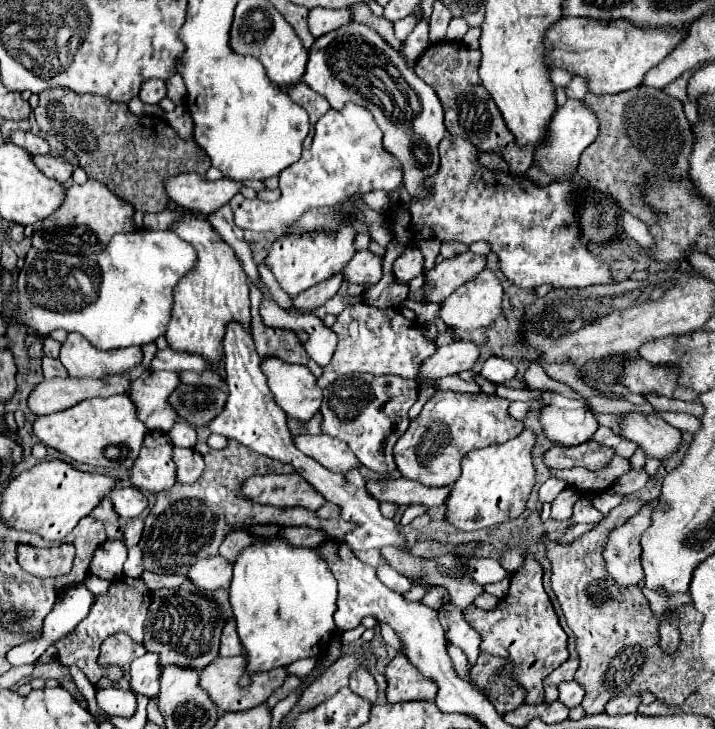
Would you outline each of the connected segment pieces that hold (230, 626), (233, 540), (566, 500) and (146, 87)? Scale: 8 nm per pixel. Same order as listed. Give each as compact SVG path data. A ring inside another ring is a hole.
M230 620L226 626L224 626L224 632L222 632L222 640L220 640L220 656L238 656L238 654L244 654L244 646L238 638L238 632L236 632L236 622Z
M232 530L232 532L226 534L226 538L224 538L224 542L222 542L222 546L220 546L220 554L222 554L226 560L234 562L236 556L238 556L238 552L240 552L244 546L248 546L250 542L254 542L254 538L248 536L248 532L244 532L244 530Z
M564 488L552 502L552 514L550 518L554 520L566 520L568 516L572 516L572 508L574 508L574 502L578 500L580 496L576 496L576 492L568 492L568 488Z
M148 80L142 84L140 94L138 94L146 104L158 104L166 96L166 82L164 80Z

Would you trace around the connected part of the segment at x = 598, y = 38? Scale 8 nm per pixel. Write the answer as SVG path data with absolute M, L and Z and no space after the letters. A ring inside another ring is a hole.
M562 18L546 34L546 60L552 68L568 68L576 76L590 80L592 94L618 94L642 86L648 70L658 66L684 38L688 26L682 28L638 28L630 20L594 20L594 18Z

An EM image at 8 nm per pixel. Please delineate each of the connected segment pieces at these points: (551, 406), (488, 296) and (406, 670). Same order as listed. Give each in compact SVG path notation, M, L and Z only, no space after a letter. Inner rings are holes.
M550 394L540 408L540 422L546 436L564 446L574 446L590 440L598 430L594 414L582 400L572 400L562 394Z
M484 268L472 282L460 286L454 294L450 294L442 304L440 304L440 318L450 326L450 328L462 328L462 330L472 330L480 326L490 326L494 318L502 314L502 298L504 298L504 288L498 280L498 276Z
M402 654L386 668L386 700L388 702L410 702L410 700L434 700L438 694L438 684L432 678L420 674L420 670L410 664L410 660Z

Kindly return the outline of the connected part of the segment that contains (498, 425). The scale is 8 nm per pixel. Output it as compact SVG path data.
M438 390L424 404L422 412L410 422L408 430L402 434L402 438L394 446L394 460L396 460L400 474L424 486L452 486L460 478L460 462L466 452L474 448L484 448L490 444L506 442L524 430L524 424L520 420L514 420L508 414L510 404L512 404L510 400L500 398L496 394L486 394L486 392L468 394L468 392L454 392L454 390Z

